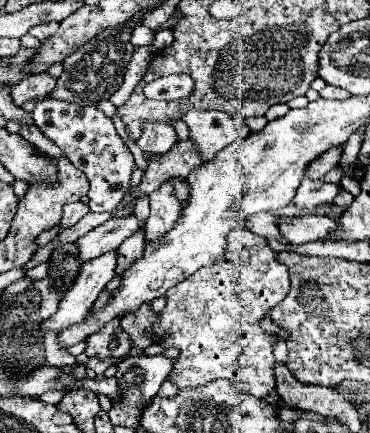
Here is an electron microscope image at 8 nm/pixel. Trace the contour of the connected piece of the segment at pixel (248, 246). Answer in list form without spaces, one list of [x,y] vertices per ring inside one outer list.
[[[236,227],[226,239],[228,245],[222,259],[168,289],[160,323],[150,331],[162,347],[180,349],[180,357],[168,375],[180,389],[226,377],[250,395],[268,397],[276,385],[272,373],[274,335],[264,333],[258,321],[268,317],[270,309],[286,297],[290,289],[288,269],[274,259],[266,239],[246,227]]]

